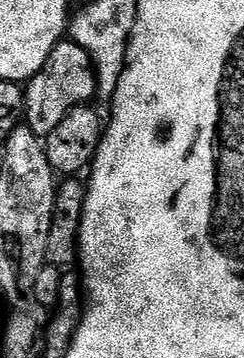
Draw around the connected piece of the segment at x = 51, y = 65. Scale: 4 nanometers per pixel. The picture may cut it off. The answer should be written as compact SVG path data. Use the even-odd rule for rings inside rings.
M72 41L58 43L56 49L47 57L43 69L35 73L24 84L25 117L24 126L42 137L55 133L55 125L71 113L71 109L86 106L97 94L97 77L88 52Z

